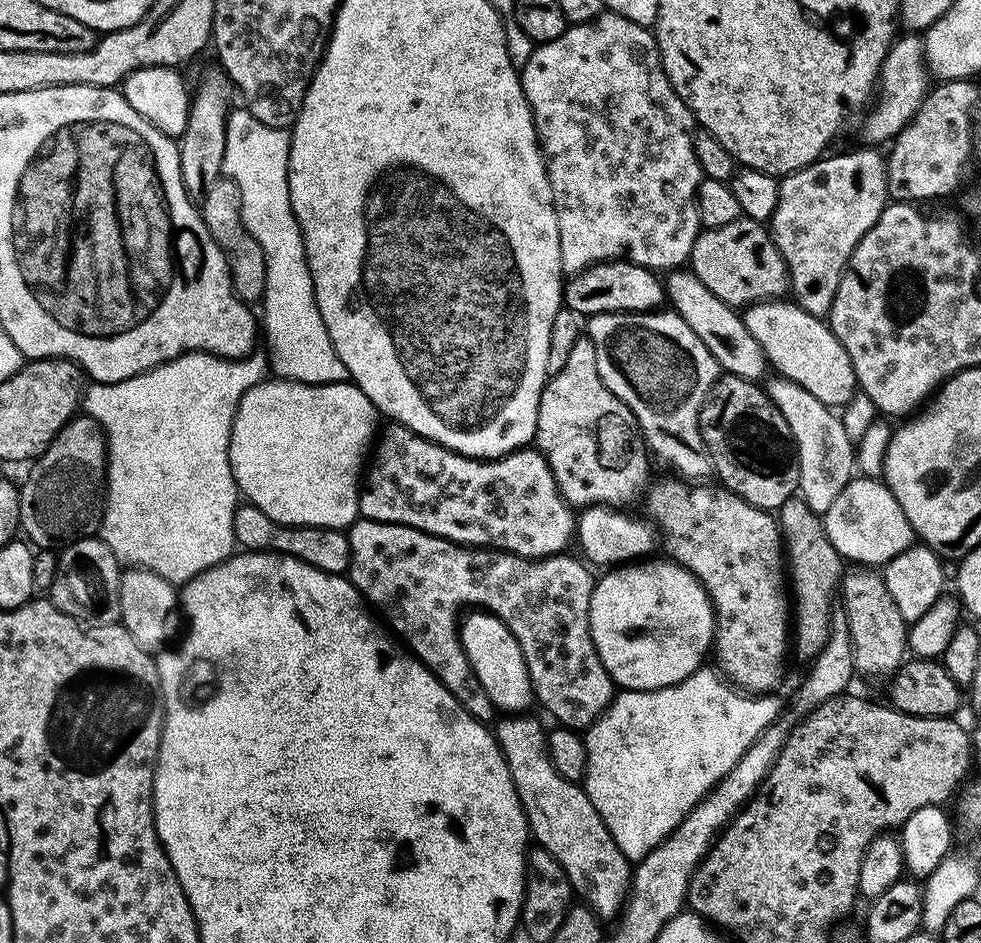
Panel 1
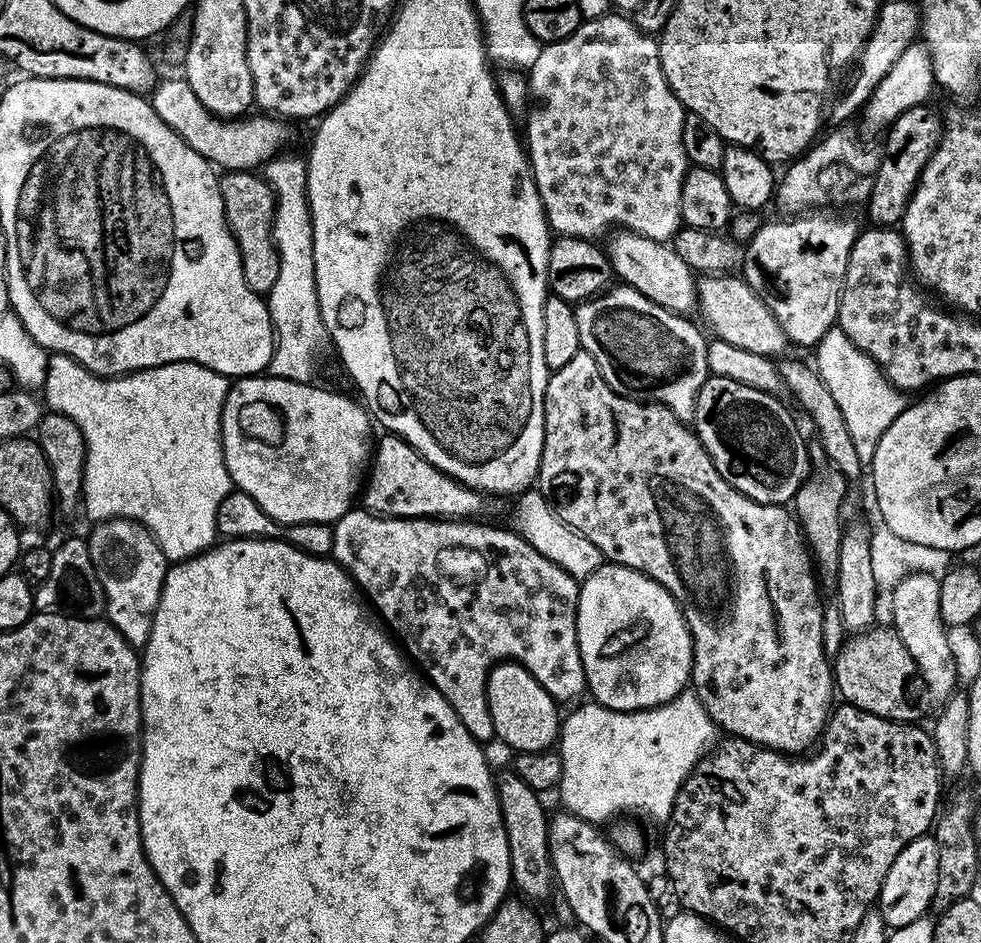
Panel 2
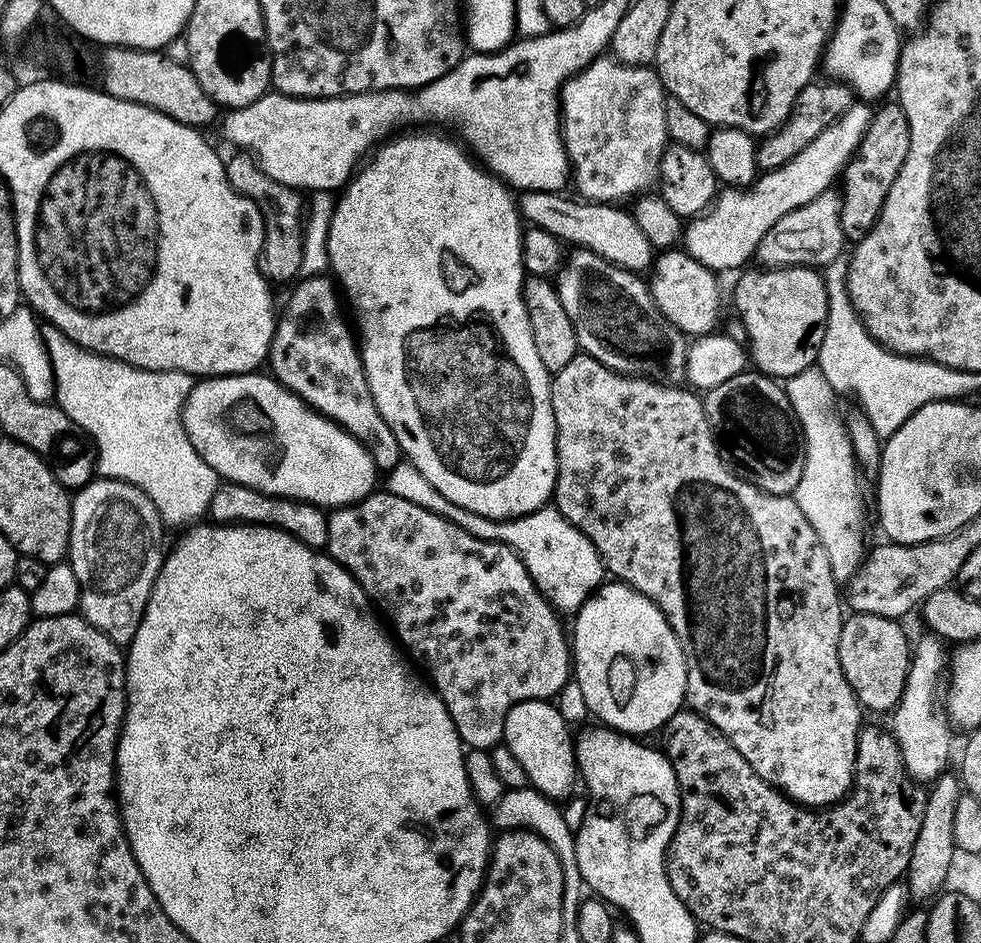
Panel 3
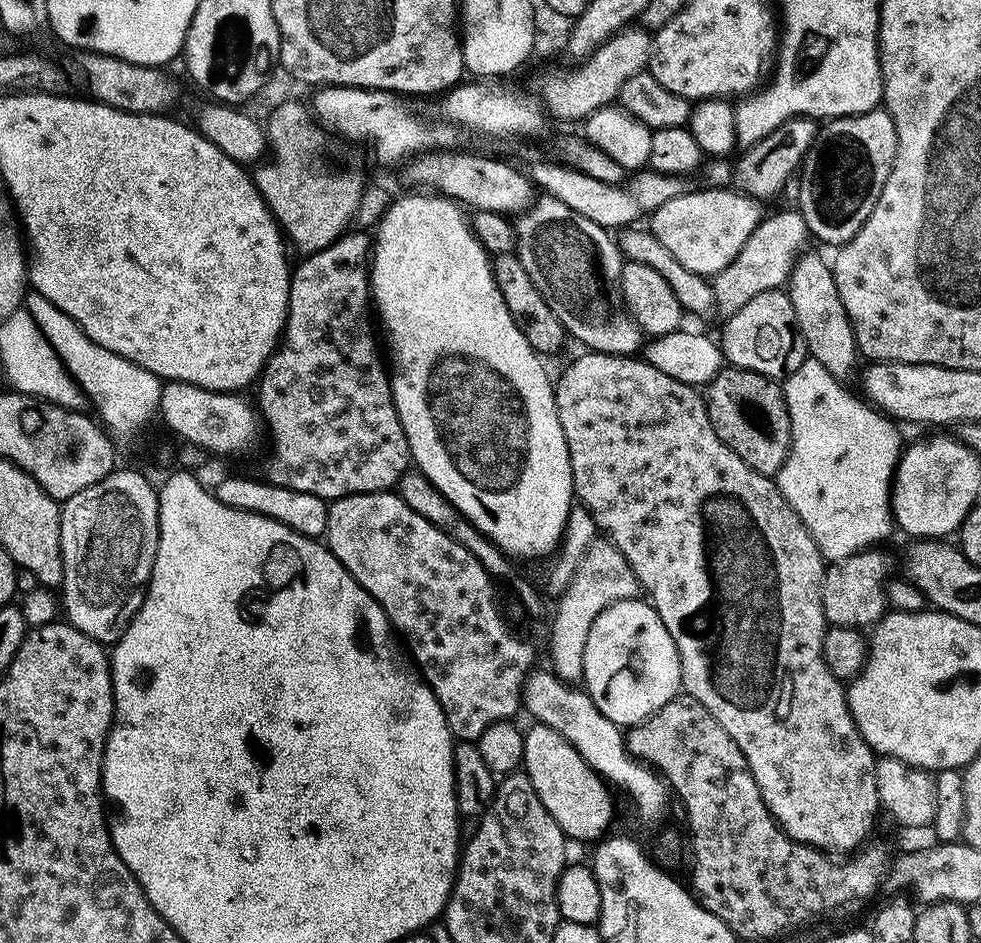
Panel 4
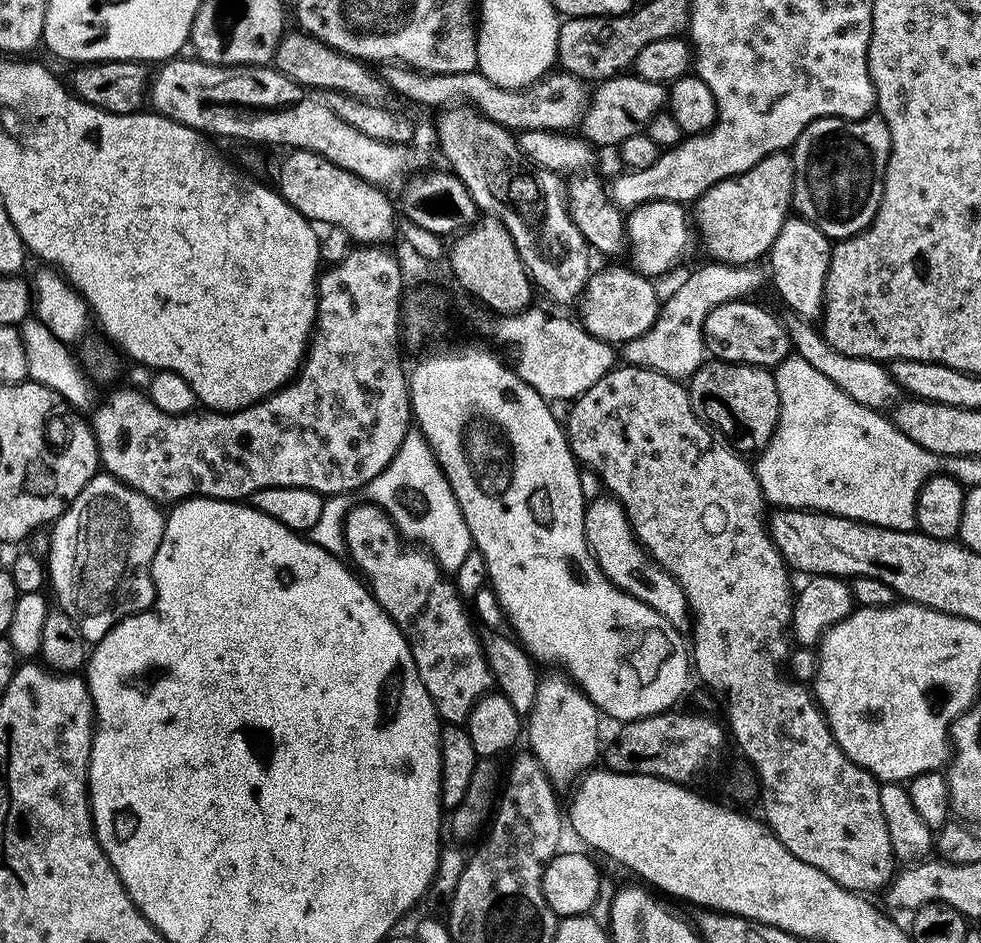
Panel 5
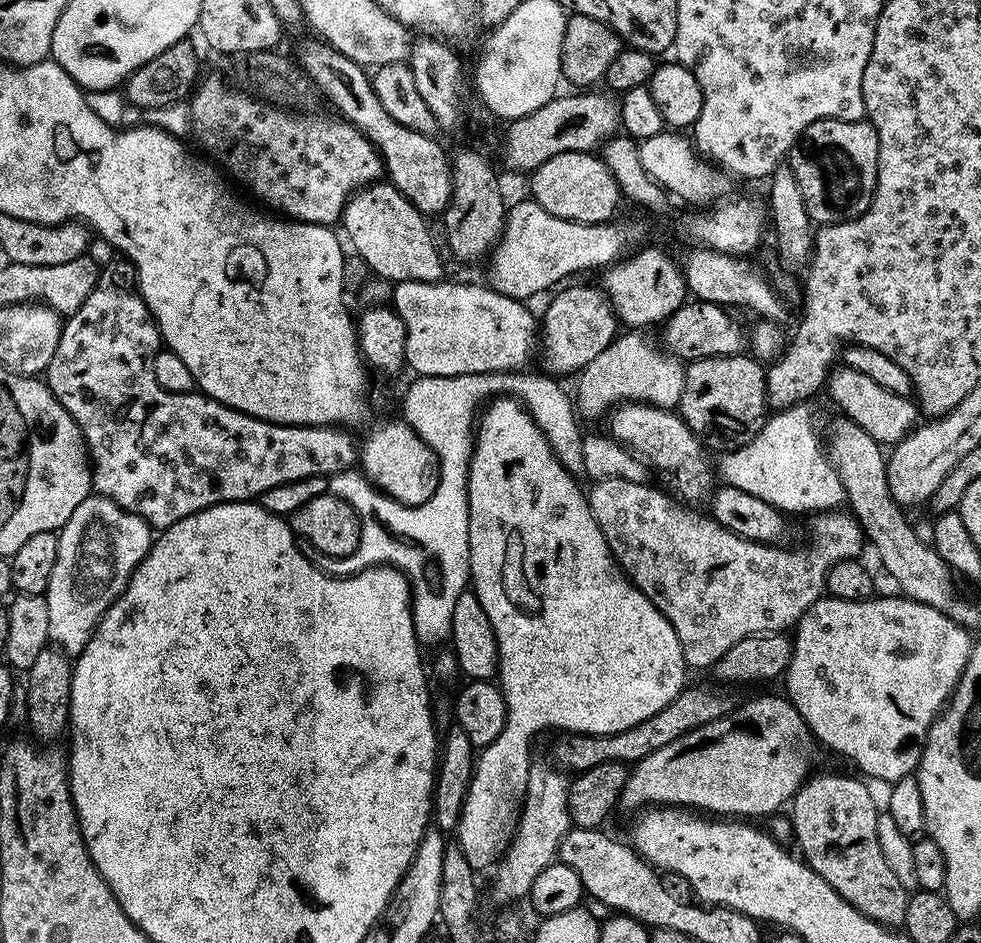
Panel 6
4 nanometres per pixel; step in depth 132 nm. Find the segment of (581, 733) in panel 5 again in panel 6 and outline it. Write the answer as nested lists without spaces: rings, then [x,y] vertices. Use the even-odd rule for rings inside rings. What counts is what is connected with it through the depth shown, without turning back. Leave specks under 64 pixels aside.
[[[536,763],[529,767],[526,777],[528,789],[524,792],[524,809],[520,812],[520,821],[517,822],[516,828],[514,827],[514,835],[511,844],[508,845],[508,851],[504,853],[500,863],[494,868],[496,881],[492,884],[492,896],[496,900],[516,900],[519,896],[527,897],[534,886],[534,878],[538,878],[538,874],[542,874],[542,870],[546,870],[546,866],[550,866],[557,859],[562,838],[570,827],[568,819],[569,785],[559,771],[548,768],[543,768],[542,765]]]

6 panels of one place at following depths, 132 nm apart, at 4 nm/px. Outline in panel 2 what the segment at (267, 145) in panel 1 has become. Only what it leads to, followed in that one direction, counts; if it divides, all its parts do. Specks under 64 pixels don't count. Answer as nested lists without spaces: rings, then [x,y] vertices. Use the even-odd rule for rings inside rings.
[[[281,154],[263,165],[262,175],[276,195],[276,213],[272,237],[278,250],[280,265],[274,286],[266,293],[268,313],[272,319],[274,343],[272,361],[267,371],[283,380],[307,384],[316,372],[320,351],[328,340],[318,306],[318,290],[314,278],[314,230],[308,205],[308,165],[296,156]]]

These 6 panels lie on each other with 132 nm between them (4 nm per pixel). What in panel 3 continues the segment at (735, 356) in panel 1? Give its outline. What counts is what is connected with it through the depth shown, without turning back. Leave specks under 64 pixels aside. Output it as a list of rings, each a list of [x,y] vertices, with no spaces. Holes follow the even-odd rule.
[[[520,192],[518,207],[521,217],[529,225],[554,234],[557,240],[576,248],[588,248],[594,254],[606,258],[619,268],[637,274],[651,269],[654,249],[646,234],[638,230],[638,222],[631,211],[622,209],[612,202],[589,202],[583,198],[571,200],[568,194],[559,192]]]

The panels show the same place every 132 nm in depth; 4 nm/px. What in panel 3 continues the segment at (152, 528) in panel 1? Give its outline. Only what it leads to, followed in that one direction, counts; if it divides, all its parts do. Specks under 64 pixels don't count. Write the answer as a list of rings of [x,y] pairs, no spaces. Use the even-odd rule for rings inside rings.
[[[47,322],[40,324],[40,333],[54,370],[55,403],[92,441],[96,450],[97,473],[109,480],[130,482],[141,488],[150,502],[154,502],[165,525],[191,526],[207,517],[218,477],[213,468],[202,462],[202,454],[190,446],[190,438],[182,422],[182,410],[192,390],[194,378],[185,372],[151,372],[145,368],[135,368],[111,356],[91,352],[88,348],[78,346],[78,342],[66,338],[62,330]]]

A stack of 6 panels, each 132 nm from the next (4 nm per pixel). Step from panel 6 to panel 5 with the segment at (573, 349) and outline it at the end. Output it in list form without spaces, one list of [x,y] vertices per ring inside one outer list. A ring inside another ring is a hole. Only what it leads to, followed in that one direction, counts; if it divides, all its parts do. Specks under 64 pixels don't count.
[[[631,267],[600,268],[588,277],[588,284],[578,301],[579,323],[594,338],[605,340],[613,346],[623,346],[628,341],[646,334],[660,315],[661,297],[656,297],[656,288],[651,279],[641,276]]]

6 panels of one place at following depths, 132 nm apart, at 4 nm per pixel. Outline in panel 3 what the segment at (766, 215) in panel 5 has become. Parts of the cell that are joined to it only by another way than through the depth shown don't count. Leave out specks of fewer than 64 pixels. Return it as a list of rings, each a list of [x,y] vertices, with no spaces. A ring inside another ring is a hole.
[[[813,82],[805,86],[802,94],[798,94],[796,104],[792,108],[788,121],[775,132],[763,137],[756,146],[756,166],[760,170],[780,168],[786,162],[790,162],[799,152],[806,150],[826,126],[830,126],[854,102],[854,93],[846,84],[839,82],[827,82],[819,84]]]

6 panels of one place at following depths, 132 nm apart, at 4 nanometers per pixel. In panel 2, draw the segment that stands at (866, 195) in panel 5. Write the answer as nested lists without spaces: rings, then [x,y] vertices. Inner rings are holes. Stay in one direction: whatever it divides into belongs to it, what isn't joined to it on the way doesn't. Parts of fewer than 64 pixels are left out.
[[[927,103],[906,110],[887,129],[888,141],[882,147],[880,169],[872,181],[872,192],[868,195],[866,209],[871,223],[876,226],[896,226],[903,221],[904,211],[912,191],[916,189],[916,180],[922,174],[928,159],[934,154],[942,135],[942,120],[928,109]]]

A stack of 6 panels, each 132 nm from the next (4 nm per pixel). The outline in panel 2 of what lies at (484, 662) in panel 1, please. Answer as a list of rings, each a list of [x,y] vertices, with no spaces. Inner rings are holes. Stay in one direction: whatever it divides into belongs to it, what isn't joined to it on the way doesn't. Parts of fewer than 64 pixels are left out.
[[[501,662],[492,665],[488,673],[488,703],[486,716],[492,719],[496,736],[512,748],[513,753],[542,752],[557,743],[562,723],[561,713],[556,713],[557,701],[520,664]]]

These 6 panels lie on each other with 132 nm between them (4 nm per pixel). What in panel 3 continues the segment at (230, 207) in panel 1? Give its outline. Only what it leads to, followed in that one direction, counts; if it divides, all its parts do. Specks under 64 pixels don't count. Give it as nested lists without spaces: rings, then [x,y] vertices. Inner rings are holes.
[[[244,150],[232,155],[236,156],[227,157],[224,165],[228,175],[228,184],[238,194],[254,201],[262,214],[264,237],[262,238],[262,250],[256,257],[258,270],[263,274],[264,279],[273,285],[284,284],[287,280],[292,279],[295,281],[301,275],[305,201],[303,199],[300,201],[301,193],[297,189],[274,182],[274,178],[266,175],[257,164],[255,156]]]

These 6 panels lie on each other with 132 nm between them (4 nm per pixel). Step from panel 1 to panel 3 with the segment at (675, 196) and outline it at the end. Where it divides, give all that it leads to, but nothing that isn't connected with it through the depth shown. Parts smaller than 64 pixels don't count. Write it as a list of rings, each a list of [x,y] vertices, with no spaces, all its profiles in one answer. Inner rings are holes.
[[[611,54],[599,56],[596,60],[591,60],[581,72],[577,72],[565,82],[562,89],[562,135],[564,138],[564,149],[568,152],[568,162],[570,165],[570,176],[574,181],[576,188],[581,197],[589,202],[624,202],[627,196],[631,198],[639,197],[641,194],[647,193],[648,188],[657,183],[660,175],[660,159],[665,148],[670,143],[668,127],[666,126],[666,106],[668,100],[664,90],[664,84],[660,80],[660,75],[656,73],[655,67],[645,66],[643,64],[624,64],[617,60]]]

